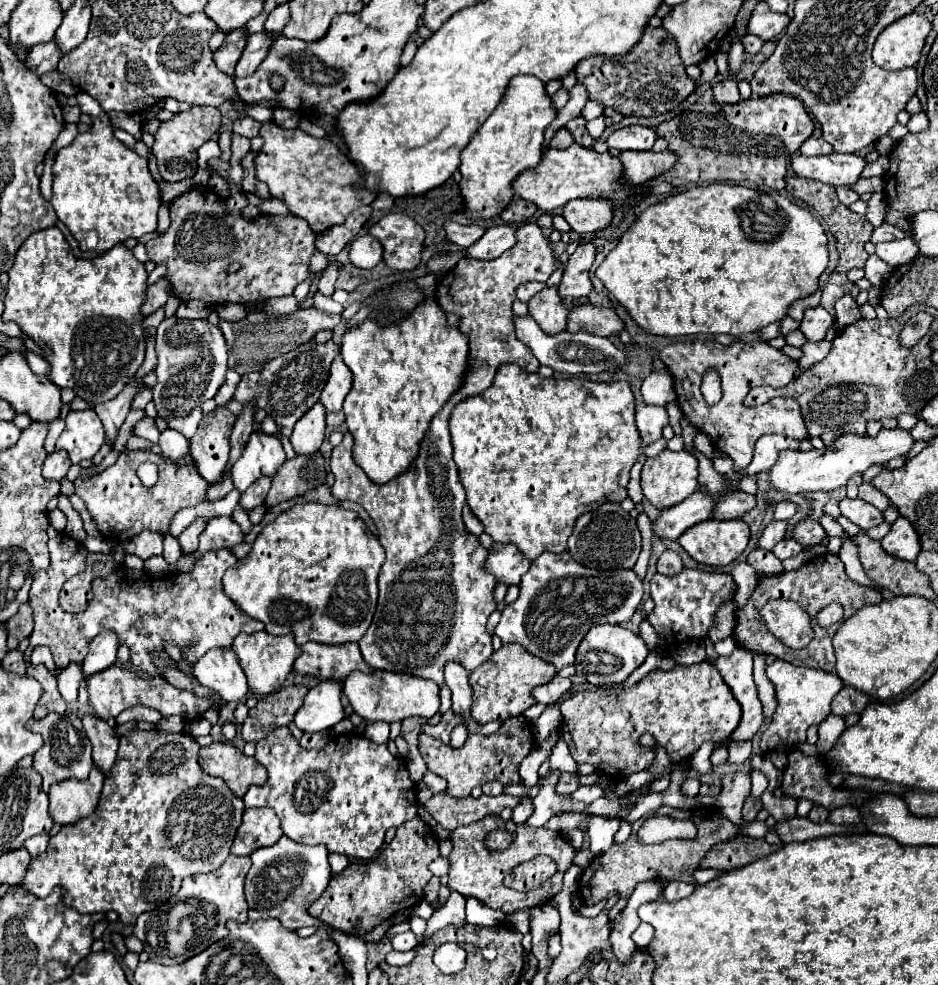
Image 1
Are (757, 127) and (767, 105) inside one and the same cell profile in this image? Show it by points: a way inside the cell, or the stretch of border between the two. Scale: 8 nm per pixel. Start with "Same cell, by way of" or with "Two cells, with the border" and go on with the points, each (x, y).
Same cell, by way of (766, 117)

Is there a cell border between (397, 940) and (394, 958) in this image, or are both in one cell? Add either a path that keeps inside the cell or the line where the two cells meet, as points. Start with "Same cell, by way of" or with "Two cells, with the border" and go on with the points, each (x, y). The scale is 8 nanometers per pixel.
Two cells, with the border (393, 949), (395, 951), (403, 953), (409, 952), (413, 950), (420, 942)

